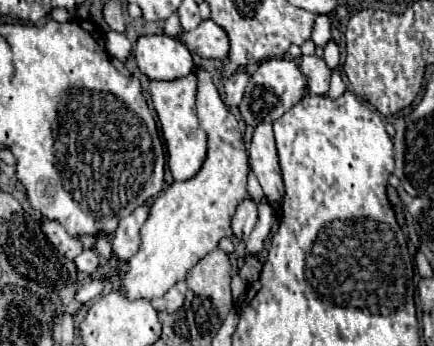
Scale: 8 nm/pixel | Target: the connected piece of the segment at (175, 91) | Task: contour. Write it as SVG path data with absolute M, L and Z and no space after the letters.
M195 69L183 79L149 81L149 91L167 145L167 155L169 155L167 165L175 181L187 181L199 173L203 159L207 155L207 135L203 129L199 129L199 121L195 113L195 91L197 91Z

